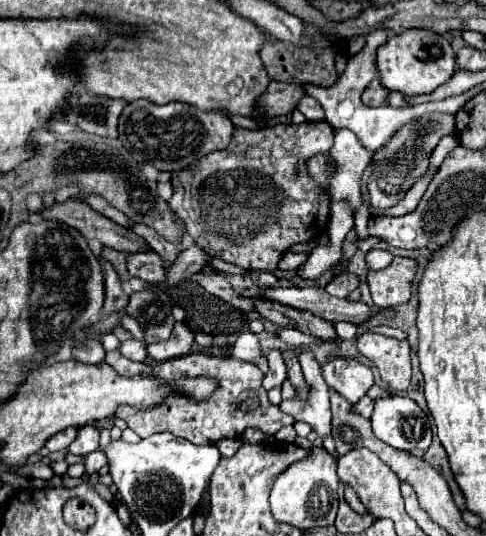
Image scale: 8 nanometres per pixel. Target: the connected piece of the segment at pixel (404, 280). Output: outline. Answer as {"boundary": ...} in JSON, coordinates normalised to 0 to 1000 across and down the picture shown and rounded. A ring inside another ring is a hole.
{"boundary":[[[811,481],[798,500],[761,504],[753,526],[770,567],[792,576],[840,563],[852,511],[856,485],[844,481]]]}

